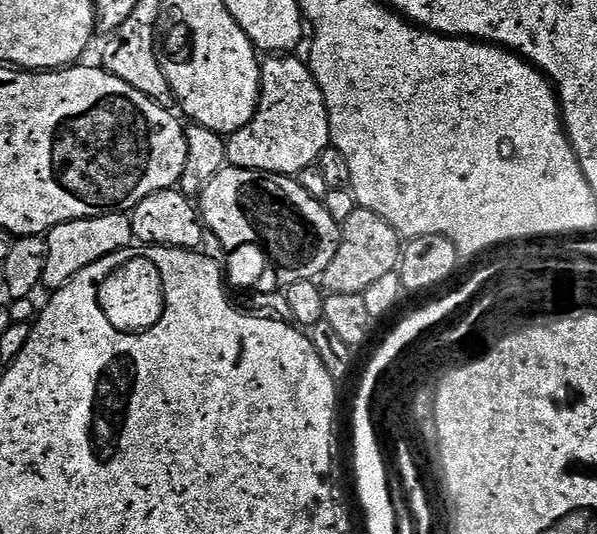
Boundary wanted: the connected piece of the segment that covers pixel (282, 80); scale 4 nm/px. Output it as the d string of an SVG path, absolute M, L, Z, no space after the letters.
M272 54L260 66L260 106L250 123L227 137L228 164L251 172L267 172L273 176L299 177L302 170L313 167L332 144L328 107L311 67L292 54Z

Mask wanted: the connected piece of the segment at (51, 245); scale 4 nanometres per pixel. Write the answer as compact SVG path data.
M115 212L98 218L82 218L71 220L65 224L59 224L46 236L48 242L48 253L46 254L46 270L44 271L44 284L49 289L63 288L68 281L86 266L98 262L102 258L131 249L134 244L132 235L131 215Z

